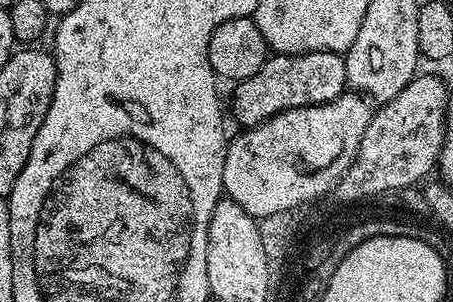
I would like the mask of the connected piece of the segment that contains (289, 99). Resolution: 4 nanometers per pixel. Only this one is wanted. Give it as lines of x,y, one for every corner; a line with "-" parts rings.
304,52
298,56
270,55
251,78
240,81
233,92
233,116
248,130
275,114
303,106
331,102
346,91
345,58
339,52

